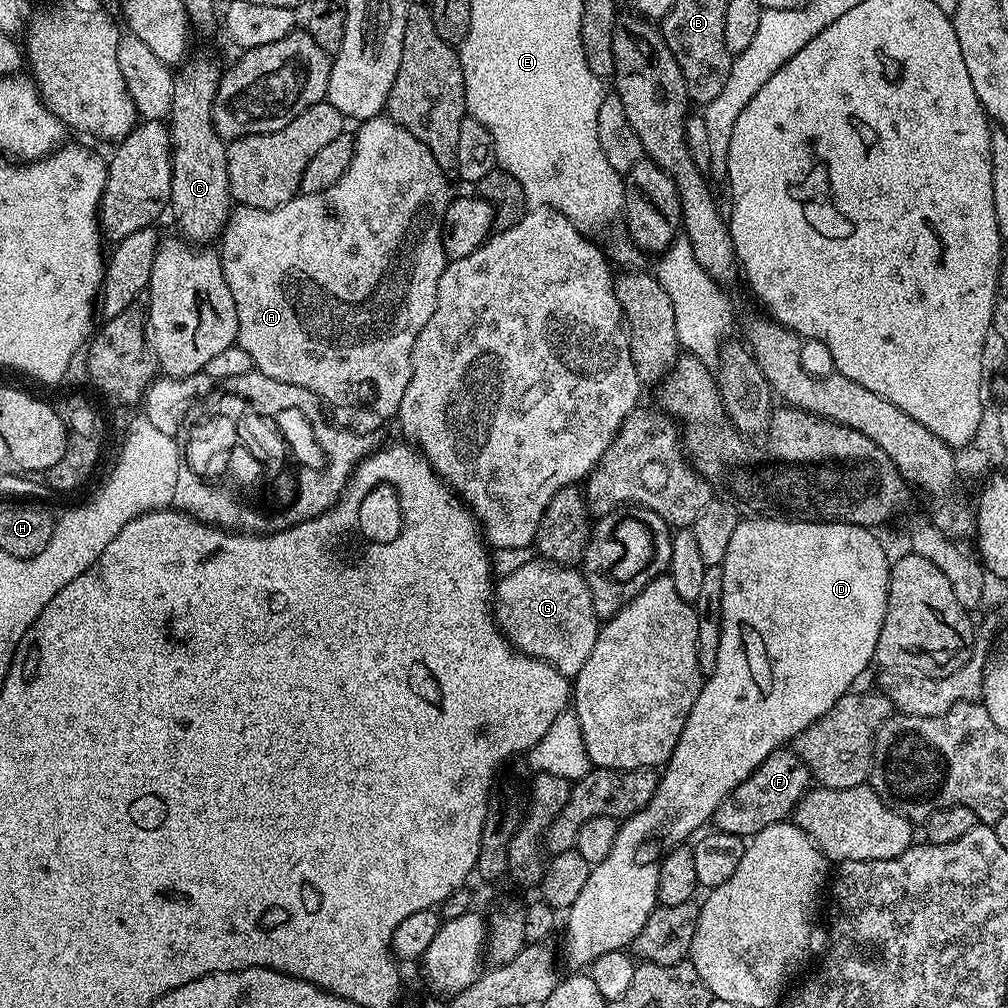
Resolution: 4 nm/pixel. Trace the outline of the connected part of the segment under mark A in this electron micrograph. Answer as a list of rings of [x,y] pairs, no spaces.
[[[387,114],[363,121],[357,128],[360,129],[354,132],[354,158],[346,174],[342,174],[342,178],[338,178],[338,182],[334,182],[330,190],[305,196],[298,194],[290,202],[277,208],[233,207],[228,224],[219,237],[218,251],[226,286],[230,286],[230,294],[238,310],[236,343],[242,350],[246,350],[246,354],[250,354],[253,369],[260,371],[267,378],[274,378],[281,386],[305,387],[328,406],[352,406],[357,398],[374,397],[374,403],[382,412],[388,412],[395,417],[402,406],[402,394],[406,394],[406,386],[410,382],[414,342],[418,334],[422,334],[422,326],[430,322],[430,314],[434,314],[438,282],[444,273],[446,257],[442,230],[450,199],[449,173],[442,166],[438,166],[434,154],[430,154],[430,150],[421,140],[414,138],[410,130],[394,122]]]

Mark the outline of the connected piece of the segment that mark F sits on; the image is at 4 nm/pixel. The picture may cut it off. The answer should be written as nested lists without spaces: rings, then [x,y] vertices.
[[[785,746],[774,750],[746,782],[742,782],[718,806],[713,814],[711,823],[715,831],[725,832],[751,838],[758,834],[758,830],[766,830],[766,826],[787,821],[795,813],[798,802],[810,790],[813,783],[812,773],[809,772],[806,762],[798,758],[798,754],[791,747]]]

